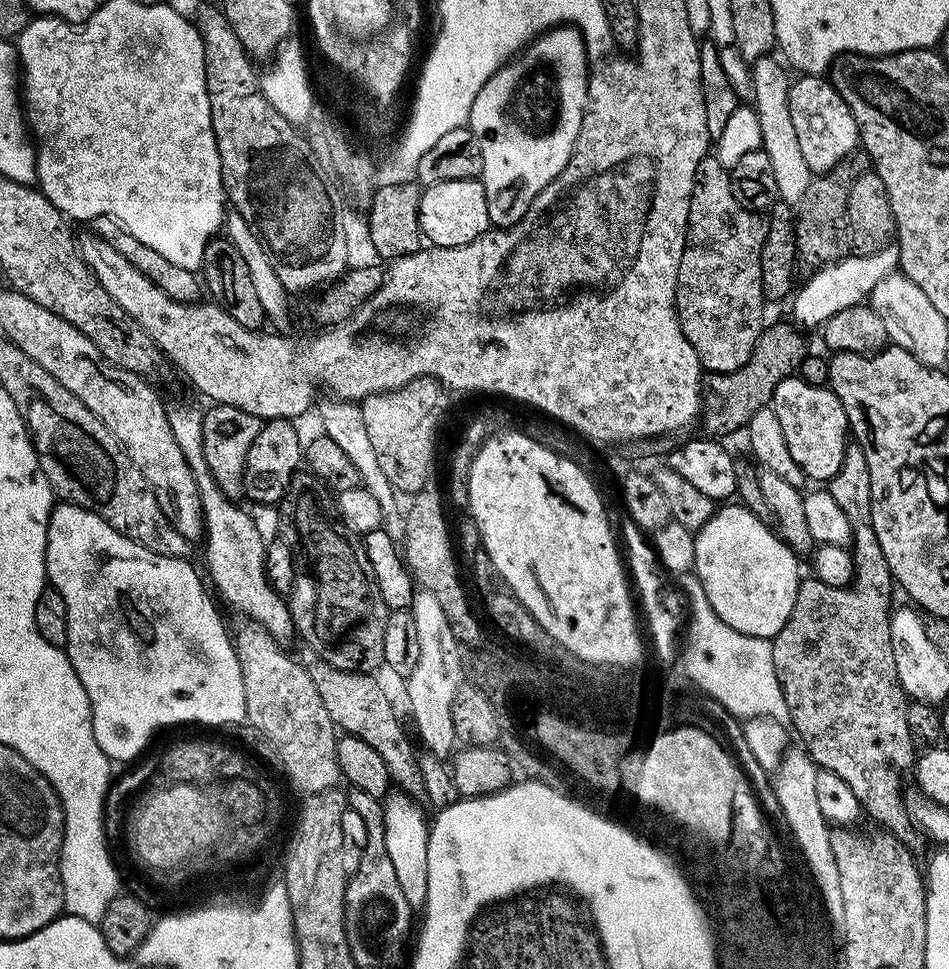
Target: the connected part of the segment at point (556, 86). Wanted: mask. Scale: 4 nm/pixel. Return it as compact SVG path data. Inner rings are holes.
M571 26L549 28L537 36L523 52L512 57L507 64L478 90L474 106L468 115L467 127L478 138L482 146L482 174L480 180L486 190L486 202L490 210L492 224L497 229L514 226L528 213L528 207L538 198L538 194L554 178L572 157L574 142L584 117L584 103L588 100L588 51L582 34Z

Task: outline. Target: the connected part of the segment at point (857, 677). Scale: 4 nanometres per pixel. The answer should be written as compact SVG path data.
M868 564L865 568L857 567L852 577L851 584L846 588L838 586L826 586L826 582L815 578L801 579L800 588L797 590L797 597L794 600L793 610L790 612L789 620L785 628L779 630L778 634L771 639L772 653L774 654L774 670L778 674L778 682L782 686L782 694L786 698L790 724L801 732L799 743L805 752L812 757L817 769L827 770L835 774L837 780L841 780L845 788L849 788L858 798L861 809L868 812L880 824L885 824L887 831L897 838L912 842L918 836L917 829L908 816L908 806L905 793L900 793L900 779L904 776L904 771L911 769L915 765L918 755L917 745L913 744L910 738L910 726L906 723L906 710L910 703L909 696L904 692L903 686L898 682L898 670L894 666L894 646L890 646L890 607L888 599L892 596L894 581L892 573L883 567L875 568Z

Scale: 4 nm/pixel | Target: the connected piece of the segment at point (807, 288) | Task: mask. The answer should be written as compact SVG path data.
M894 242L882 250L878 250L874 256L849 254L831 264L826 264L823 268L813 271L812 277L804 285L802 285L803 283L799 285L798 291L791 301L791 303L793 302L793 318L791 317L791 319L801 329L819 329L827 320L834 318L834 314L838 314L838 310L846 310L855 304L865 303L871 297L874 286L878 286L878 282L882 282L882 278L893 275L899 266L900 248Z

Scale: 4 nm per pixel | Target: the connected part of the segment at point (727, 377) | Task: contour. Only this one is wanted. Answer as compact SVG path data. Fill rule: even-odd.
M769 323L761 332L746 366L733 372L718 372L707 377L702 388L702 404L706 409L702 424L704 420L704 428L708 431L705 433L724 438L727 432L747 429L750 418L754 418L758 410L771 405L778 382L799 369L806 355L804 340L799 336L801 333L791 323L788 324Z

